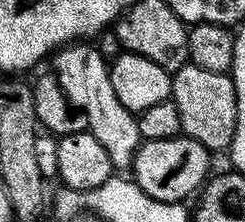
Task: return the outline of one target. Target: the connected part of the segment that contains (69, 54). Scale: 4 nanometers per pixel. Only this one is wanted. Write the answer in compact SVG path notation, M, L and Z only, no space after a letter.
M71 44L61 47L53 55L53 62L52 72L58 77L60 88L75 110L85 116L90 134L96 136L96 140L100 140L100 145L108 151L108 160L112 160L115 171L129 171L144 140L140 136L137 117L120 104L116 91L112 89L107 59L98 51L97 45Z

